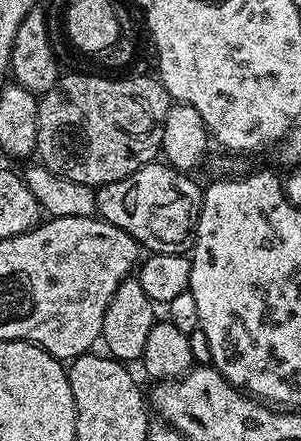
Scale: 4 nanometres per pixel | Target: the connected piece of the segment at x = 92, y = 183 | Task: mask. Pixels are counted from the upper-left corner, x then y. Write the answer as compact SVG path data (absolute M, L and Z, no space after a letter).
M77 73L62 74L55 86L46 95L40 96L37 104L39 133L36 154L41 155L40 162L54 175L62 175L65 179L96 189L105 183L119 181L158 158L163 114L165 94L155 83L145 82L145 79L109 83L99 79L81 79Z

